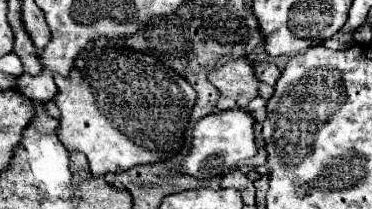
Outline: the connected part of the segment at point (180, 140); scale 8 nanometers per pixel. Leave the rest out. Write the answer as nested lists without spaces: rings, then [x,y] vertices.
[[[99,38],[81,52],[77,64],[71,70],[71,78],[57,78],[59,94],[55,96],[61,110],[59,138],[71,152],[83,152],[89,160],[93,176],[117,174],[139,164],[157,164],[177,156],[189,134],[191,110],[197,100],[197,92],[173,70],[165,68],[155,56],[125,50],[121,40]]]

